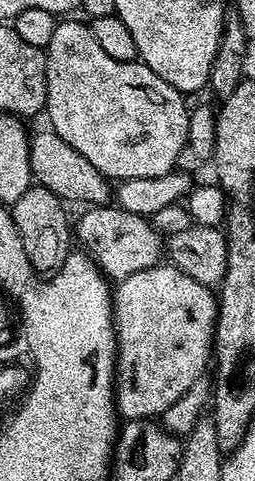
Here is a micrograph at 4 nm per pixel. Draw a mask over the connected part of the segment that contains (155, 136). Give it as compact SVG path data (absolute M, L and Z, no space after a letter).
M63 18L56 23L53 39L49 41L49 46L45 50L47 54L47 61L45 62L45 78L47 79L45 116L51 119L50 131L55 132L61 138L65 138L65 142L69 142L69 146L73 146L73 150L77 150L77 154L89 158L89 162L93 162L93 166L97 166L97 170L101 170L101 174L111 182L128 180L129 178L157 178L161 174L172 171L178 165L181 146L185 146L185 138L189 130L189 118L187 117L189 104L183 101L186 100L184 93L178 92L173 86L169 86L169 82L165 82L165 78L157 78L157 74L153 74L153 70L149 70L149 66L145 63L135 60L117 62L117 58L109 58L109 54L105 54L105 50L101 50L97 38L93 38L90 27L82 19L79 19L80 21L71 19L75 18Z

